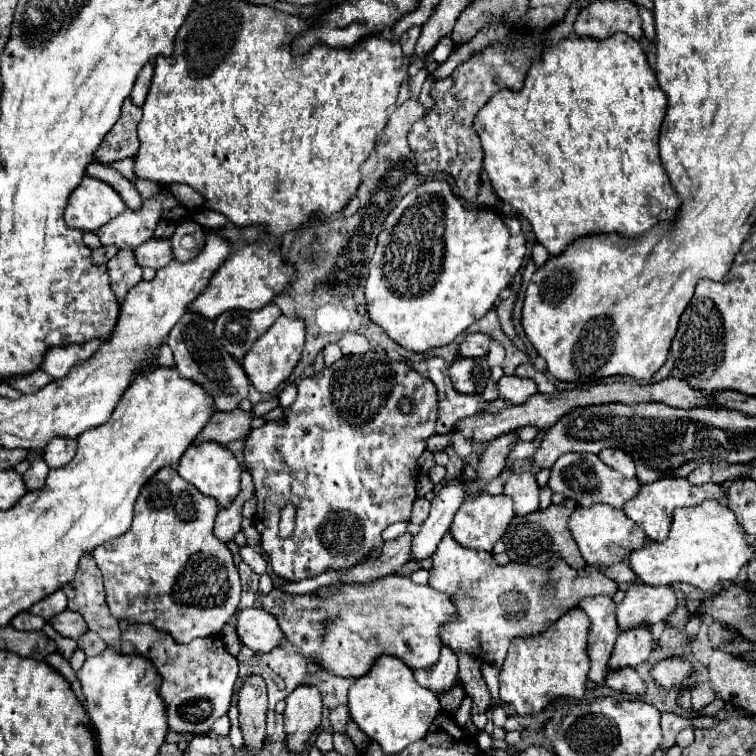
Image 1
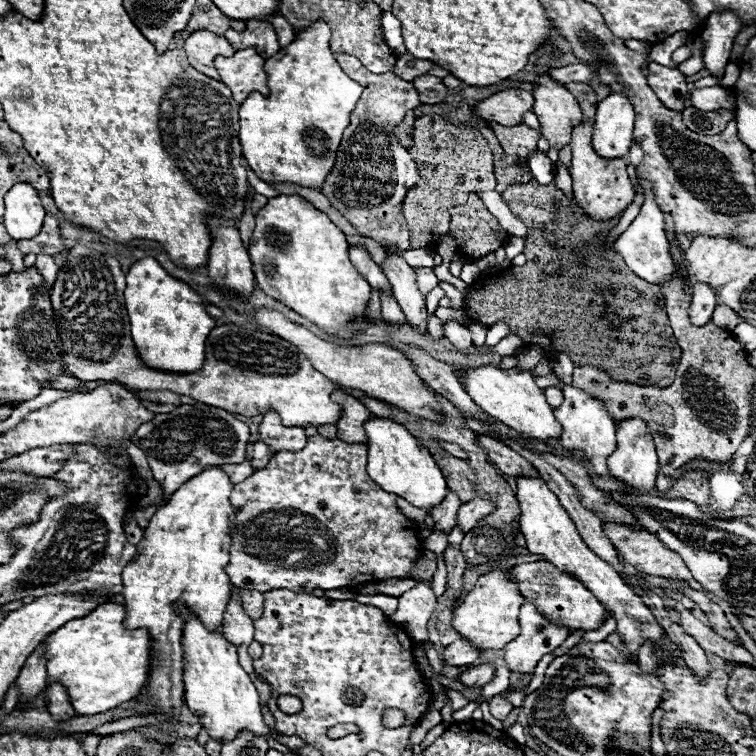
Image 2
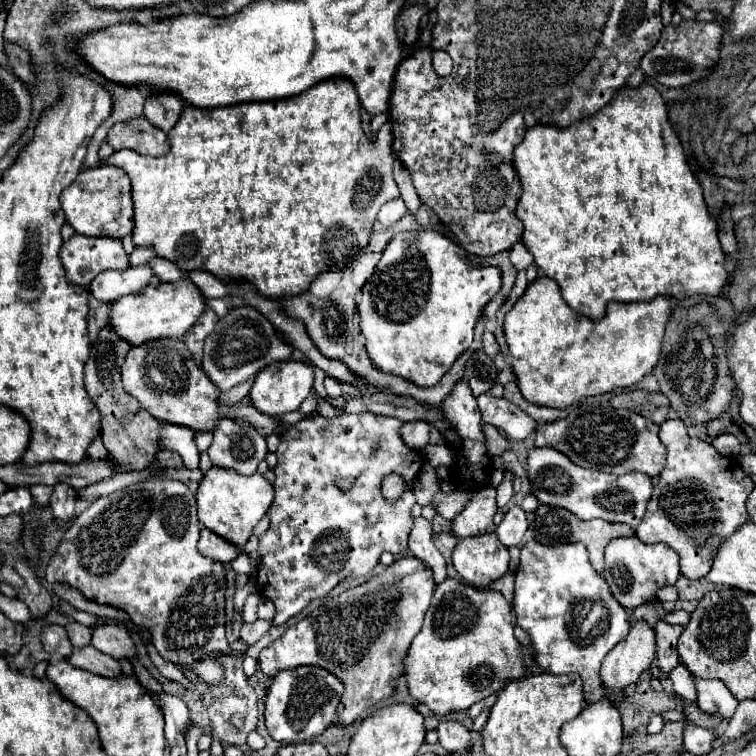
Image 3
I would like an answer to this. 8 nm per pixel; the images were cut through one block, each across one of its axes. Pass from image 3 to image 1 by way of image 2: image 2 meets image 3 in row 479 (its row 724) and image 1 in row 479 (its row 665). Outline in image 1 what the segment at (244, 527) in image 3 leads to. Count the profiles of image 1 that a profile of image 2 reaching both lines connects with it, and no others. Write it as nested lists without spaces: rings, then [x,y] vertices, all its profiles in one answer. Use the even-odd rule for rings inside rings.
[[[200,442],[196,446],[192,444],[184,452],[184,456],[180,458],[178,474],[184,480],[188,480],[190,484],[194,484],[202,494],[208,494],[208,496],[216,498],[220,506],[228,506],[228,502],[232,502],[236,498],[236,494],[240,492],[242,468],[236,460],[236,456],[226,446],[220,446],[218,442]]]

